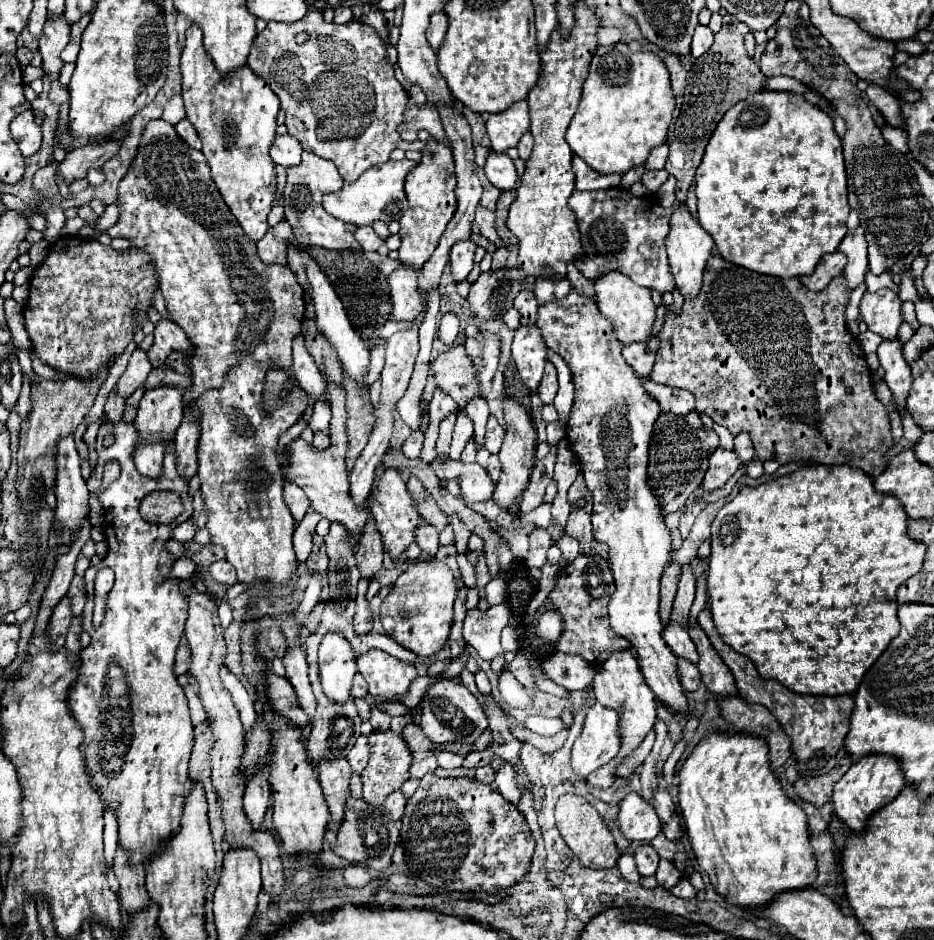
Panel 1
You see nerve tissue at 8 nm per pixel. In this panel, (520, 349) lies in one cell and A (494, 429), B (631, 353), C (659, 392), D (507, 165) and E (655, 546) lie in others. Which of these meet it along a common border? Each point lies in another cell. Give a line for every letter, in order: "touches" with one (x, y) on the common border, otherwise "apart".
A: apart
B: apart
C: apart
D: apart
E: touches (542, 336)

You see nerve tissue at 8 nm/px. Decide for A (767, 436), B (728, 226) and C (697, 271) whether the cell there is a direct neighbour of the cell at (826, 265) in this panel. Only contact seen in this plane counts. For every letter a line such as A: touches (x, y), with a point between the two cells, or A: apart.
A: touches (819, 290)
B: touches (818, 263)
C: apart

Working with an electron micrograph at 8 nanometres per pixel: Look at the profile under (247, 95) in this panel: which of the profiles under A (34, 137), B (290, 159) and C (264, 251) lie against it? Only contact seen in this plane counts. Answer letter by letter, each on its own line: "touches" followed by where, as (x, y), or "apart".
A: apart
B: touches (269, 151)
C: touches (263, 236)

